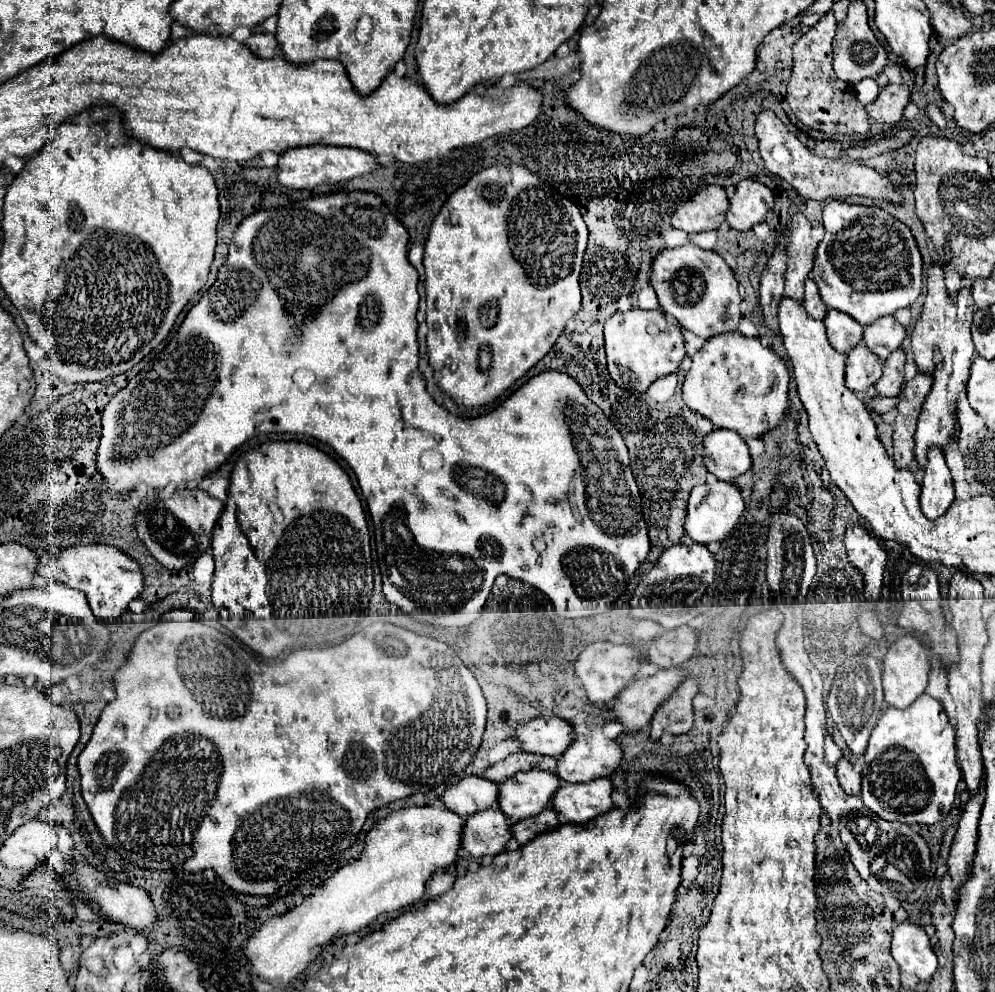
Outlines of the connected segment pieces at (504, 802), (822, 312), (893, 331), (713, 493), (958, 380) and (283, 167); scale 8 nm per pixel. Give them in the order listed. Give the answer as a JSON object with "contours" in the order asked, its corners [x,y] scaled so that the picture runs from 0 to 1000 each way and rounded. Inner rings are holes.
{"contours":[[[[531,776],[519,778],[501,790],[501,815],[515,829],[539,823],[553,810],[555,800],[561,796],[563,786],[555,778]]],[[[810,282],[810,294],[808,294],[808,302],[806,302],[810,315],[814,321],[820,321],[820,323],[826,323],[830,319],[830,308],[828,304],[824,302],[824,296],[822,296],[822,290],[818,286],[818,282]]],[[[886,319],[884,323],[868,331],[868,347],[884,361],[890,363],[901,351],[905,351],[911,333],[898,319]]],[[[732,486],[697,490],[693,496],[693,502],[691,502],[691,512],[689,512],[691,518],[689,518],[689,526],[687,526],[687,536],[702,548],[714,548],[714,546],[726,544],[734,538],[734,534],[742,526],[746,514],[748,514],[748,504],[746,504],[742,490],[732,488]]],[[[943,258],[937,260],[937,266],[933,270],[931,290],[931,302],[927,308],[927,317],[917,331],[919,365],[923,367],[923,373],[939,379],[939,387],[933,397],[933,403],[929,403],[927,419],[923,423],[923,433],[921,433],[921,464],[923,464],[925,472],[929,472],[929,468],[931,468],[931,456],[935,450],[943,450],[949,454],[949,450],[957,448],[959,417],[961,417],[965,399],[971,397],[969,385],[975,379],[975,367],[977,367],[977,359],[979,359],[975,327],[978,324],[977,317],[979,318],[982,313],[976,298],[975,288],[965,292],[959,300],[954,299],[951,288],[949,288],[949,266],[945,264]],[[939,348],[947,358],[947,367],[939,367]]],[[[312,145],[312,147],[291,149],[291,151],[283,153],[277,169],[279,169],[279,183],[283,188],[308,192],[308,190],[318,190],[324,185],[342,185],[342,183],[350,183],[354,179],[360,179],[366,173],[374,173],[374,169],[378,169],[378,163],[370,153],[366,155],[358,149]]]]}

